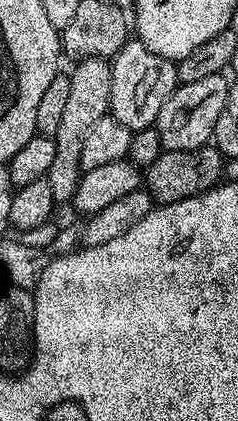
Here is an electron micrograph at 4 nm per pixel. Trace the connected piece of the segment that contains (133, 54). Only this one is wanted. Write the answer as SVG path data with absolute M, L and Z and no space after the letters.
M129 40L111 59L112 79L110 80L110 114L133 132L156 125L158 112L162 104L176 91L178 79L177 63L170 58L163 58L139 40Z

